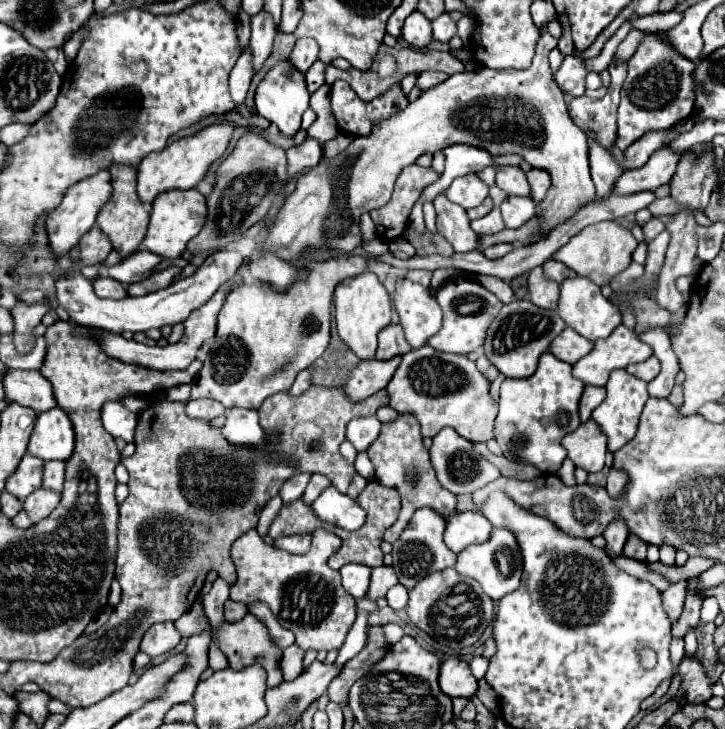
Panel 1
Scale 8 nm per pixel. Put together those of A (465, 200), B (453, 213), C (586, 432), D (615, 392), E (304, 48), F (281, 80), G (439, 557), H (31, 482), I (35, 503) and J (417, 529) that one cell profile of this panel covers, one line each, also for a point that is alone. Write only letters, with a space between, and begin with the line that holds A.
A
B
C
D
E
F
G J
H
I

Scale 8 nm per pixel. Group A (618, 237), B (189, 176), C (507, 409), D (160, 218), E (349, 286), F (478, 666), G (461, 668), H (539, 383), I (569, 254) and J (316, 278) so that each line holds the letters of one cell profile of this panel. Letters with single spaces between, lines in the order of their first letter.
A I
B
C H
D
E
F
G
J

